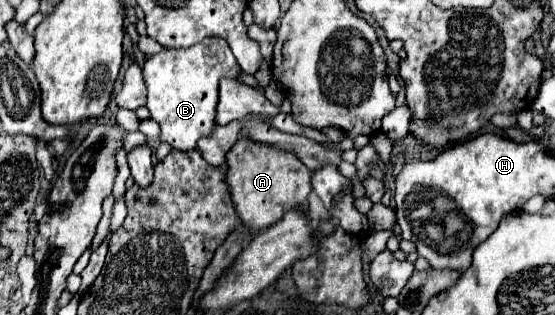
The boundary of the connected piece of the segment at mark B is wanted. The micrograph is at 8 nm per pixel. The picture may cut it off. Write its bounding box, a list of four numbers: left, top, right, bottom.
[143,37,241,151]

